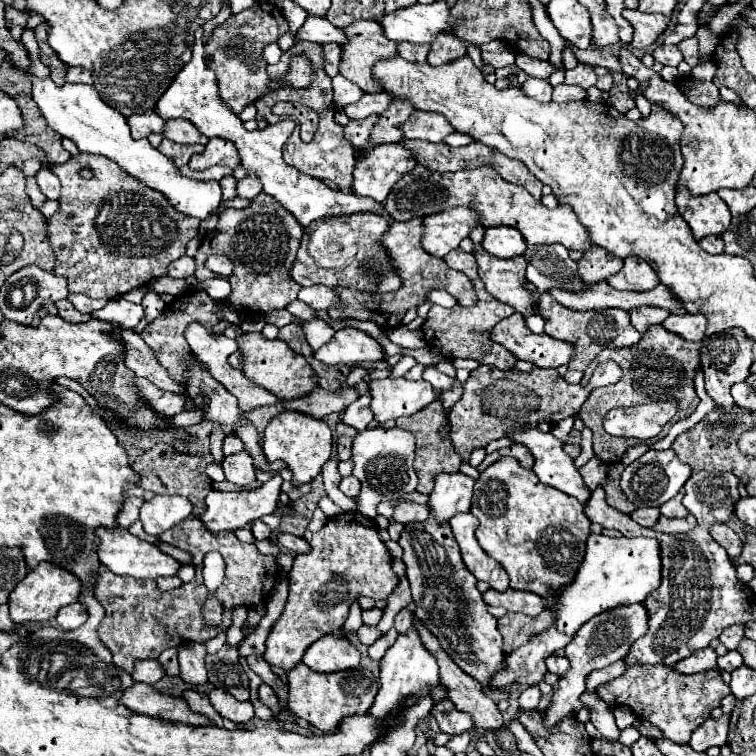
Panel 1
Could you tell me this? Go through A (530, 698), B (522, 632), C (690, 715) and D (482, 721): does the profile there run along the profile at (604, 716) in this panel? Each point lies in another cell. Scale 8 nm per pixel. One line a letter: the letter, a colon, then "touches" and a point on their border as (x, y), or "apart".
A: apart
B: apart
C: touches (604, 700)
D: apart

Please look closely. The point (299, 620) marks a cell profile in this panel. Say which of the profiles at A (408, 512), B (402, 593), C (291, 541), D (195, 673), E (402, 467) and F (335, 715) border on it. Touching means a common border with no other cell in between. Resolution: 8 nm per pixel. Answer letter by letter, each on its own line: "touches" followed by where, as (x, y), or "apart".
A: apart
B: touches (394, 588)
C: touches (308, 545)
D: apart
E: touches (364, 515)
F: touches (291, 669)

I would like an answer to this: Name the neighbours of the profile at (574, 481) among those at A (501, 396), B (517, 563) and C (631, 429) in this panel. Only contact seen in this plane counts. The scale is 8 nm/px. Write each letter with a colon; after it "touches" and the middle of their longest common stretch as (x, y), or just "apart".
A: touches (521, 426)
B: touches (556, 488)
C: apart

